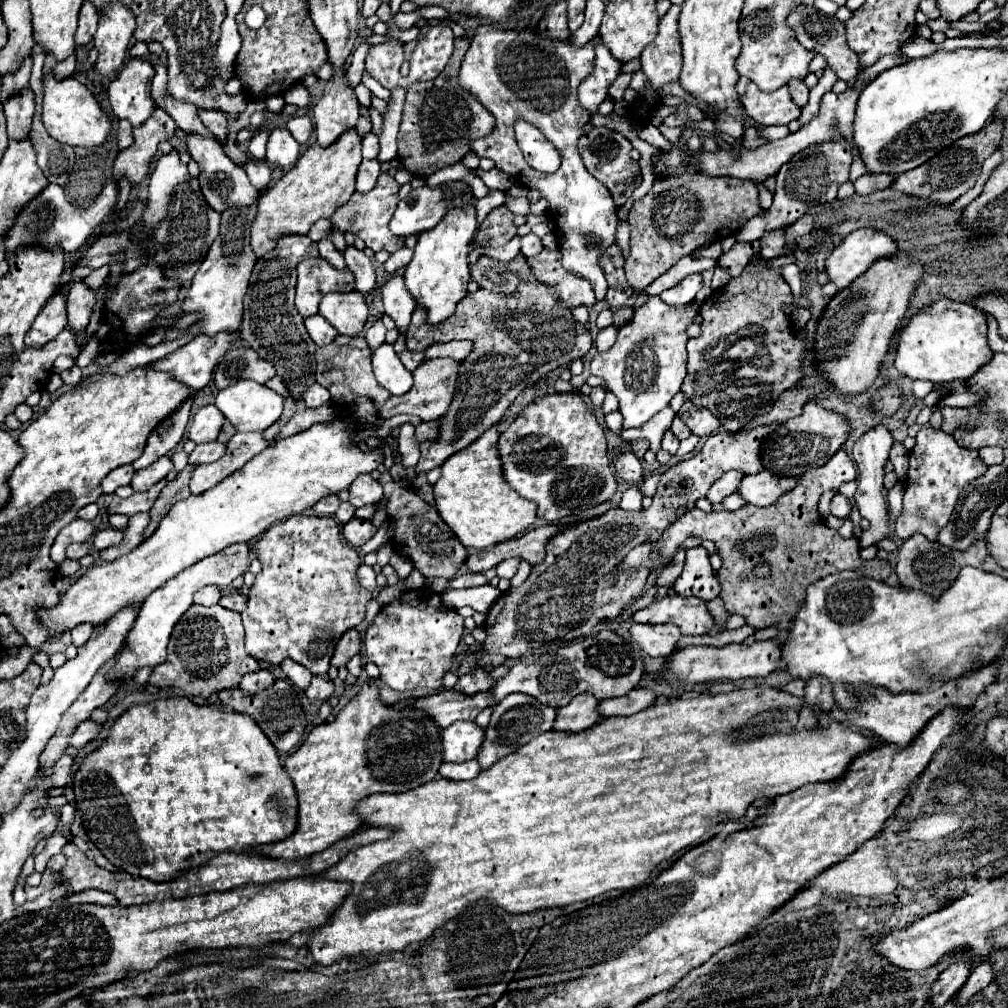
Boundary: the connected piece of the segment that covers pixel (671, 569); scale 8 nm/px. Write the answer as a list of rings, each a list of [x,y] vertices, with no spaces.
[[[679,548],[673,554],[673,558],[665,564],[665,568],[659,572],[657,586],[673,586],[673,582],[679,578],[679,574],[683,570],[683,562],[685,562],[685,548]]]

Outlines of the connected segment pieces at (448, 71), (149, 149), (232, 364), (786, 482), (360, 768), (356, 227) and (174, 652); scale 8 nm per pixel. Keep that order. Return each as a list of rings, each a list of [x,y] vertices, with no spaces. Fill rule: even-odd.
[[[467,36],[455,38],[455,50],[445,70],[429,82],[415,82],[407,88],[403,120],[397,136],[397,160],[413,176],[427,178],[437,170],[459,162],[469,152],[471,142],[485,138],[495,128],[495,116],[487,112],[483,106],[479,106],[475,98],[457,98],[459,86],[455,78],[459,74],[459,66],[467,48]]]
[[[155,108],[151,118],[137,128],[135,140],[127,150],[121,150],[113,164],[113,178],[115,182],[127,180],[131,186],[141,184],[151,168],[151,160],[157,154],[157,146],[165,140],[169,140],[175,134],[175,122],[171,122],[169,114],[165,110]]]
[[[241,346],[233,348],[219,360],[213,372],[213,384],[217,390],[223,390],[237,380],[255,380],[259,384],[265,384],[269,378],[275,376],[275,368],[271,362],[257,356],[253,348]]]
[[[767,470],[755,474],[755,476],[743,476],[743,482],[739,484],[739,490],[735,490],[747,504],[753,506],[769,506],[773,504],[781,494],[791,490],[795,486],[795,478],[777,478],[769,474]]]
[[[365,684],[333,722],[315,726],[305,742],[285,760],[285,772],[297,790],[297,828],[289,838],[255,846],[253,852],[269,858],[297,860],[353,834],[361,826],[359,816],[353,814],[353,806],[359,800],[375,792],[407,792],[437,778],[443,762],[439,730],[419,710],[393,710],[381,704],[377,700],[377,686]]]
[[[381,174],[379,180],[377,180],[377,184],[375,184],[375,188],[373,188],[371,192],[367,192],[367,194],[355,192],[355,194],[351,196],[351,200],[331,216],[333,228],[337,228],[337,230],[341,230],[341,232],[347,232],[347,230],[349,230],[349,232],[357,234],[357,236],[365,242],[365,246],[371,248],[373,252],[387,250],[387,252],[393,254],[395,250],[403,248],[403,244],[405,244],[403,238],[395,238],[395,234],[391,234],[389,228],[387,228],[387,224],[389,224],[389,220],[391,220],[391,216],[393,216],[393,212],[395,212],[395,208],[397,208],[397,202],[399,202],[397,192],[399,192],[399,184],[395,182],[395,178],[389,176],[389,174]],[[351,216],[355,216],[355,220],[353,220],[353,224],[349,226]]]
[[[193,604],[173,628],[167,660],[153,668],[149,684],[159,688],[175,686],[191,696],[201,696],[207,700],[219,690],[237,688],[243,674],[253,670],[259,670],[259,662],[245,652],[241,614],[221,606]]]

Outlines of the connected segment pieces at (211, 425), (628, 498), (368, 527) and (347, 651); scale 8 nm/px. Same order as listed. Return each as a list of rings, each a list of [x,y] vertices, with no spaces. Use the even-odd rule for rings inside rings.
[[[213,404],[203,406],[193,418],[193,424],[189,428],[189,440],[193,440],[195,444],[205,444],[205,442],[217,440],[217,434],[221,430],[223,422],[225,422],[225,416],[219,412],[217,406],[213,406]]]
[[[631,486],[625,494],[623,494],[623,498],[621,498],[621,508],[627,508],[627,510],[641,510],[643,506],[641,506],[641,494],[637,494],[637,490],[635,490],[637,486]]]
[[[353,518],[353,520],[349,520],[347,524],[343,524],[343,536],[345,536],[345,540],[347,540],[351,546],[355,546],[355,548],[359,548],[359,546],[363,546],[367,540],[371,540],[375,532],[377,532],[377,530],[373,528],[373,524],[371,524],[369,520]]]
[[[351,628],[351,630],[347,630],[347,632],[339,638],[339,642],[337,642],[337,646],[335,646],[335,654],[333,654],[333,658],[331,658],[331,666],[335,666],[335,668],[345,666],[347,660],[349,660],[351,656],[355,656],[359,650],[361,650],[361,636],[359,636],[359,632],[357,632],[355,628]]]

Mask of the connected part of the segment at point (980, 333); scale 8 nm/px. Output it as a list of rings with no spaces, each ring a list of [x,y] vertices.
[[[941,296],[929,306],[921,308],[907,326],[899,332],[895,350],[895,368],[911,380],[955,382],[971,378],[983,364],[991,360],[993,352],[987,344],[987,320],[983,312],[965,302],[955,302]]]

